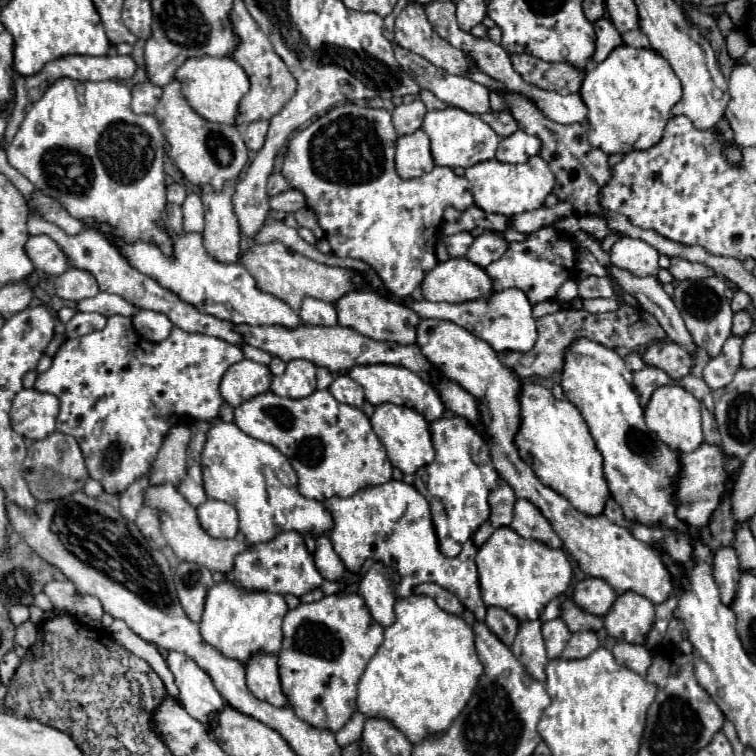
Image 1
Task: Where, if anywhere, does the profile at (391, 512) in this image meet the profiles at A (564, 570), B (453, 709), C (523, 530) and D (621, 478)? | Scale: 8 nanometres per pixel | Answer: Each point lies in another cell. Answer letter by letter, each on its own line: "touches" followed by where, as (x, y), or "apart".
A: touches (478, 579)
B: touches (406, 596)
C: apart
D: apart

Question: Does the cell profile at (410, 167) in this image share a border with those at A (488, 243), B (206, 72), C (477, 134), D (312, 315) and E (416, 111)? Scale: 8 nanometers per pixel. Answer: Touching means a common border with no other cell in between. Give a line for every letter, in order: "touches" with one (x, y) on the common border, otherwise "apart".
A: apart
B: apart
C: touches (429, 145)
D: apart
E: touches (409, 133)

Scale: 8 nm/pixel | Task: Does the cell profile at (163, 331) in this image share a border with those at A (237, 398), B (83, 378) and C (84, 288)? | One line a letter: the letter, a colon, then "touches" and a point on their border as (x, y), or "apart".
A: apart
B: touches (144, 337)
C: apart

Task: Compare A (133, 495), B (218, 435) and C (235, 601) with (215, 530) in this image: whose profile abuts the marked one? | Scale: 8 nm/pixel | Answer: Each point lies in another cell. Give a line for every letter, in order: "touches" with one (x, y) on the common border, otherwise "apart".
A: apart
B: touches (232, 505)
C: apart

